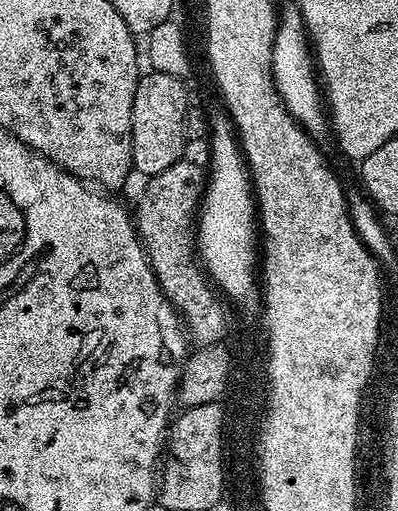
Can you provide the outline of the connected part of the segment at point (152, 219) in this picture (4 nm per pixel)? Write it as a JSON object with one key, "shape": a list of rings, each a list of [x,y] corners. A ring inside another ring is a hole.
{"shape":[[[183,157],[164,169],[164,173],[149,176],[132,218],[160,289],[178,312],[189,338],[193,342],[195,339],[198,347],[204,347],[211,340],[224,337],[227,330],[223,326],[218,292],[196,254],[196,212],[204,190],[204,171],[198,167],[201,166],[197,162]]]}

